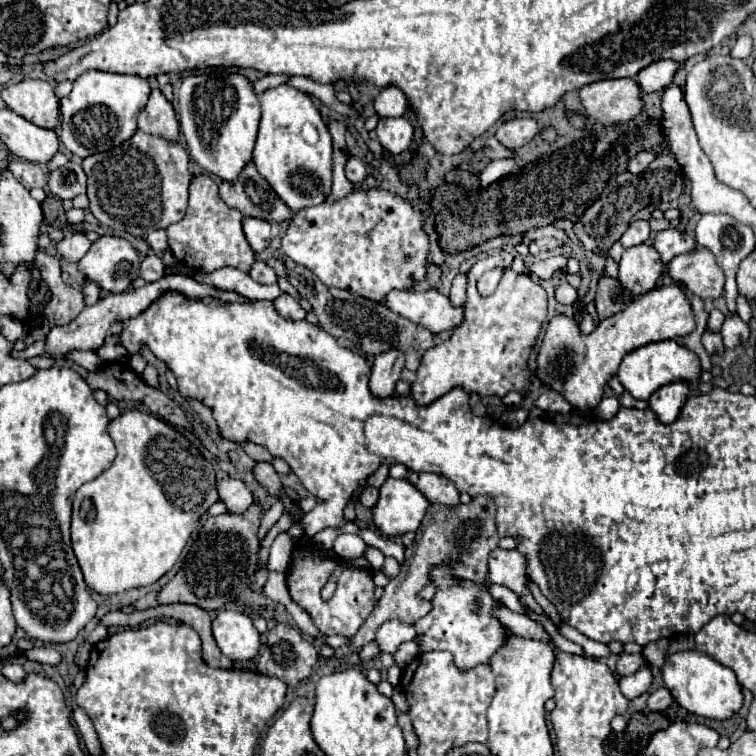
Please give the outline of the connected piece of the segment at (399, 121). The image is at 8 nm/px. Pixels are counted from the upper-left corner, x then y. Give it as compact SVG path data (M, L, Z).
M380 118L376 126L378 140L384 150L388 150L392 156L398 156L410 148L412 142L412 124L406 118Z

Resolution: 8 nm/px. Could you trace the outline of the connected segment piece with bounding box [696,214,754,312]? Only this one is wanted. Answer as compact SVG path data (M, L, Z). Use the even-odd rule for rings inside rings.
M704 214L696 226L696 242L704 248L708 248L714 256L718 266L724 270L726 274L726 284L724 284L724 294L726 294L726 304L730 312L736 312L736 294L738 294L738 286L736 286L736 272L738 272L738 264L750 256L754 252L754 234L752 228L746 224L736 222L732 216L728 214Z

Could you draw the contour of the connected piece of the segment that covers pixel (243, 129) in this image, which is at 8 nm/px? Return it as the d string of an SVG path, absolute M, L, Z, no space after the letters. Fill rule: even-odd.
M222 70L188 76L178 90L178 116L192 160L224 182L238 180L242 168L252 160L260 122L260 102L250 80Z

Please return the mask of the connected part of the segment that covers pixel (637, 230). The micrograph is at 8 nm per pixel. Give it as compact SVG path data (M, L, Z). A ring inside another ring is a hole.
M634 220L628 230L624 232L624 236L620 238L622 246L624 248L630 248L630 246L638 246L642 244L650 234L650 226L648 226L648 220Z

